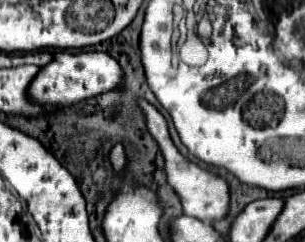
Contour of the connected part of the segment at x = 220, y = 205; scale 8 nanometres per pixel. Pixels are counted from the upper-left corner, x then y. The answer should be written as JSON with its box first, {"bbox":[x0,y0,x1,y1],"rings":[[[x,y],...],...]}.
{"bbox":[139,101,229,223],"rings":[[[139,101],[143,113],[145,113],[145,119],[147,119],[147,129],[149,133],[153,135],[153,139],[159,143],[159,149],[165,157],[165,169],[167,169],[167,179],[171,183],[171,187],[177,191],[177,195],[181,197],[181,205],[183,205],[183,211],[185,215],[189,217],[195,217],[199,221],[207,221],[207,223],[213,223],[213,221],[221,221],[229,215],[229,181],[209,169],[203,169],[199,165],[195,165],[193,161],[185,159],[177,147],[173,145],[171,141],[171,135],[169,135],[169,127],[167,127],[167,119],[147,101]]]}

